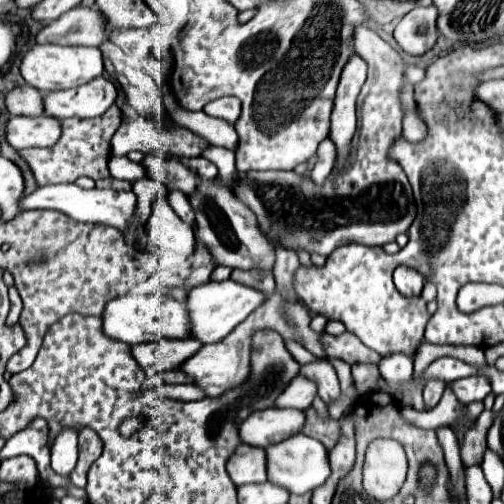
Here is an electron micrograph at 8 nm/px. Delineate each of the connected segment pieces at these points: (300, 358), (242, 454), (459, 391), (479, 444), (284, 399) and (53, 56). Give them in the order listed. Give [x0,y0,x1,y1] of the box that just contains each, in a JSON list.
[[285,341,317,365],[227,443,267,487],[449,379,491,405],[461,409,493,465],[275,375,317,409],[21,45,105,91]]

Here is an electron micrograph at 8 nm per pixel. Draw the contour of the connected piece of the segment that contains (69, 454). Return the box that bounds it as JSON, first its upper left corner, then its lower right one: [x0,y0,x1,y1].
[51,429,77,475]

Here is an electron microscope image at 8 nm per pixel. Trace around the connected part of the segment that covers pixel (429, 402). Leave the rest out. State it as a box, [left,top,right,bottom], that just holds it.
[423,381,445,409]

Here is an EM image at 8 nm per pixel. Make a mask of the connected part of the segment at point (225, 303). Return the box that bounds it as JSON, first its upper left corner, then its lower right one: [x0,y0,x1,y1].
[187,279,267,343]

